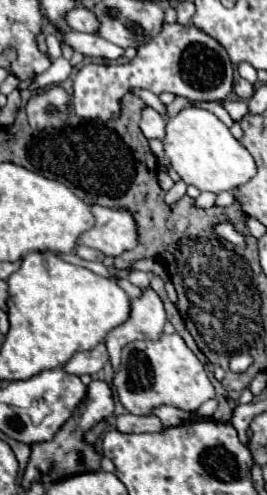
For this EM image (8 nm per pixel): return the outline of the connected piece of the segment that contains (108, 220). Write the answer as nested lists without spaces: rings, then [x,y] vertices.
[[[91,205],[91,213],[95,215],[97,223],[81,235],[79,241],[83,245],[113,257],[137,247],[137,223],[131,213],[101,205]]]

